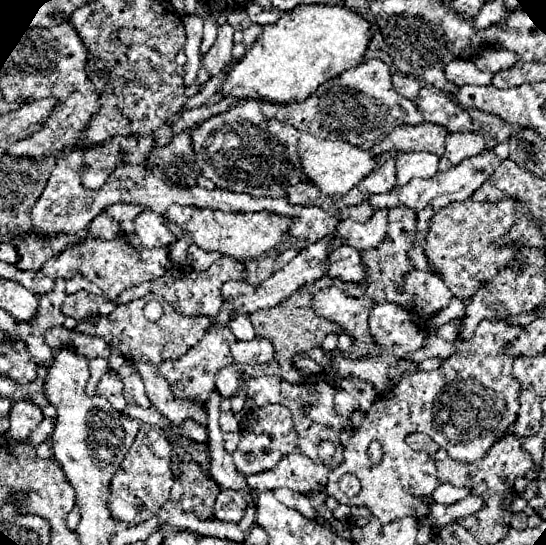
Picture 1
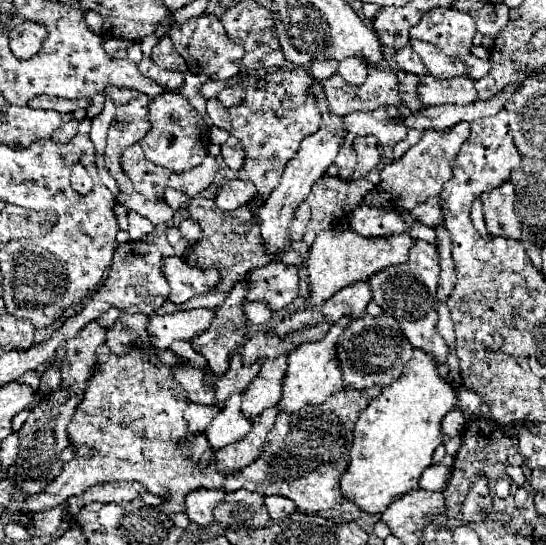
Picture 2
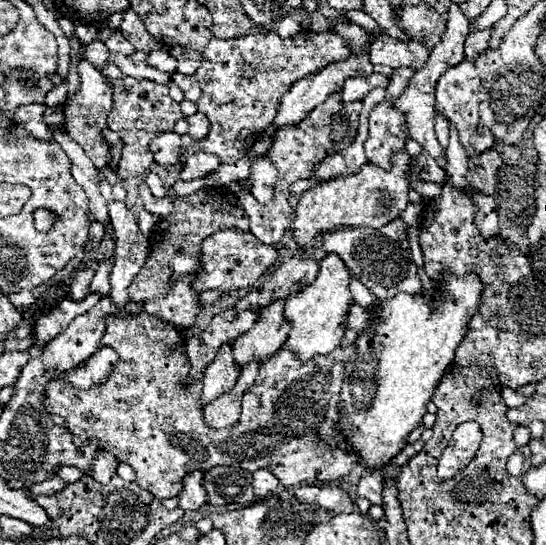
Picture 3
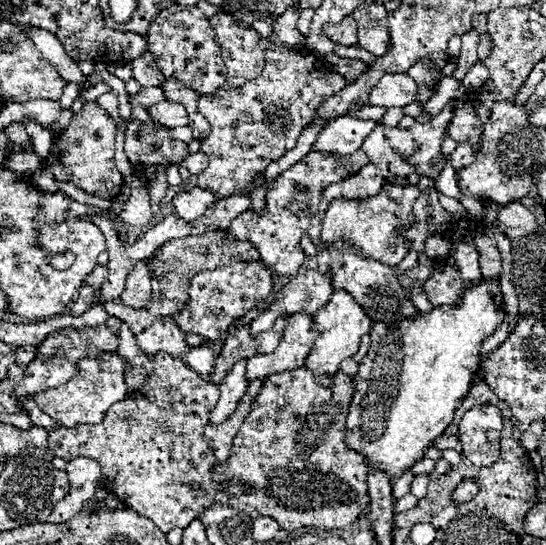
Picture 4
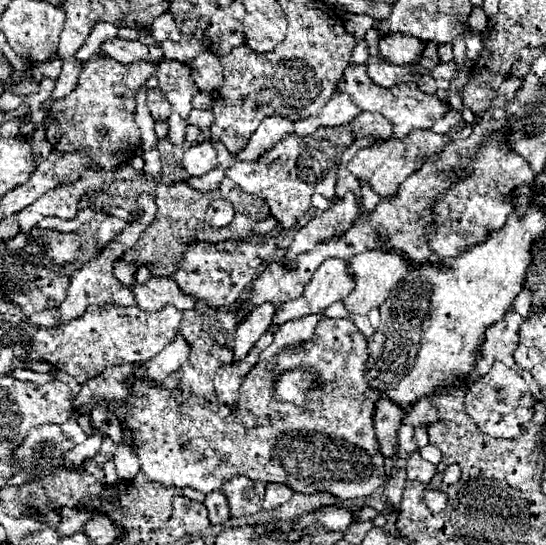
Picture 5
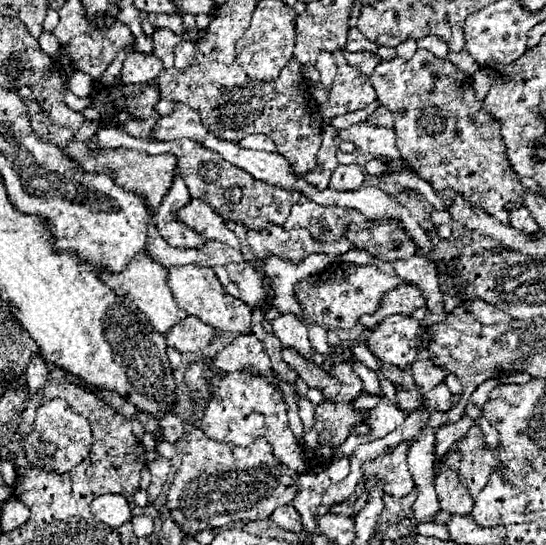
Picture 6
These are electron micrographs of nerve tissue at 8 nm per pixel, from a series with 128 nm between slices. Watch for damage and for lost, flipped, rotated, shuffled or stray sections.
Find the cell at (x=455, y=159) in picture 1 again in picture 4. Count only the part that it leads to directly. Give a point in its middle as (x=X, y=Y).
(x=195, y=539)

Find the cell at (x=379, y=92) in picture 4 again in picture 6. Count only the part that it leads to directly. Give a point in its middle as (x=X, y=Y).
(x=138, y=68)

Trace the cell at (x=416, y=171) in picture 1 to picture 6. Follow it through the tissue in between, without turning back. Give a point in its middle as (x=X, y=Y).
(x=291, y=330)

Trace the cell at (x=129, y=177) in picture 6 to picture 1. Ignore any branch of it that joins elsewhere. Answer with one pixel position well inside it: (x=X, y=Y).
(x=240, y=235)

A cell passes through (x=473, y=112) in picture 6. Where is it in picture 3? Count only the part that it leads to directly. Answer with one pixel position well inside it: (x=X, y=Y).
(x=83, y=115)

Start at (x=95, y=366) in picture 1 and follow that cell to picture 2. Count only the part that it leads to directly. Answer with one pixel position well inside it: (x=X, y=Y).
(x=354, y=71)

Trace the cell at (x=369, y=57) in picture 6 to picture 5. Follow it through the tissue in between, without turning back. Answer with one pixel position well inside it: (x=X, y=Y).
(x=178, y=52)

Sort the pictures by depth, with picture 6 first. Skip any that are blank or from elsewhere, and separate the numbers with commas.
6, 5, 4, 3, 2, 1

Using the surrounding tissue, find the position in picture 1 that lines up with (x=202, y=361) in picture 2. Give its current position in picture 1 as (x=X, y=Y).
(x=383, y=245)

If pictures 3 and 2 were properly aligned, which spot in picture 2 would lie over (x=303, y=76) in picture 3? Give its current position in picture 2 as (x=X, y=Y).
(x=335, y=105)

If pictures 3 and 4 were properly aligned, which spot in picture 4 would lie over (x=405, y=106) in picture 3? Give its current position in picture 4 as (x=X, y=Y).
(x=411, y=151)

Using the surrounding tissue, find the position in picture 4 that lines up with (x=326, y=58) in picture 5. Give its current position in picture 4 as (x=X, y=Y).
(x=308, y=94)

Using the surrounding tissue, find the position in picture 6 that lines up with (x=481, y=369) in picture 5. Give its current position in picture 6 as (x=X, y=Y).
(x=72, y=405)

